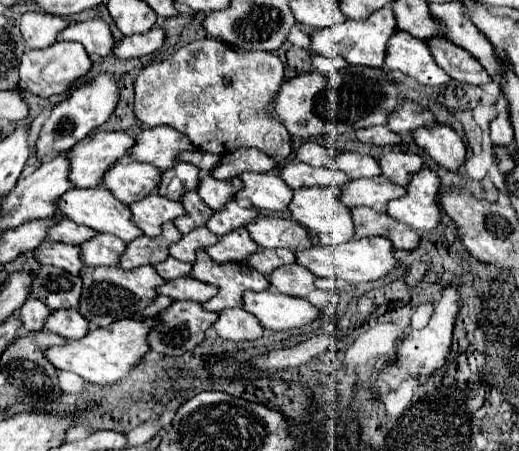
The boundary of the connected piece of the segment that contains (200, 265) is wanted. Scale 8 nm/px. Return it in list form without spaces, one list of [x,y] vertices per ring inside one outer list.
[[[197,249],[197,259],[193,263],[193,269],[189,273],[197,281],[207,281],[219,289],[211,301],[203,303],[203,309],[207,311],[221,311],[227,307],[237,307],[243,301],[243,293],[247,289],[251,291],[265,291],[269,287],[269,281],[265,275],[255,271],[247,263],[227,263],[219,265],[217,261],[211,261],[203,249]]]

